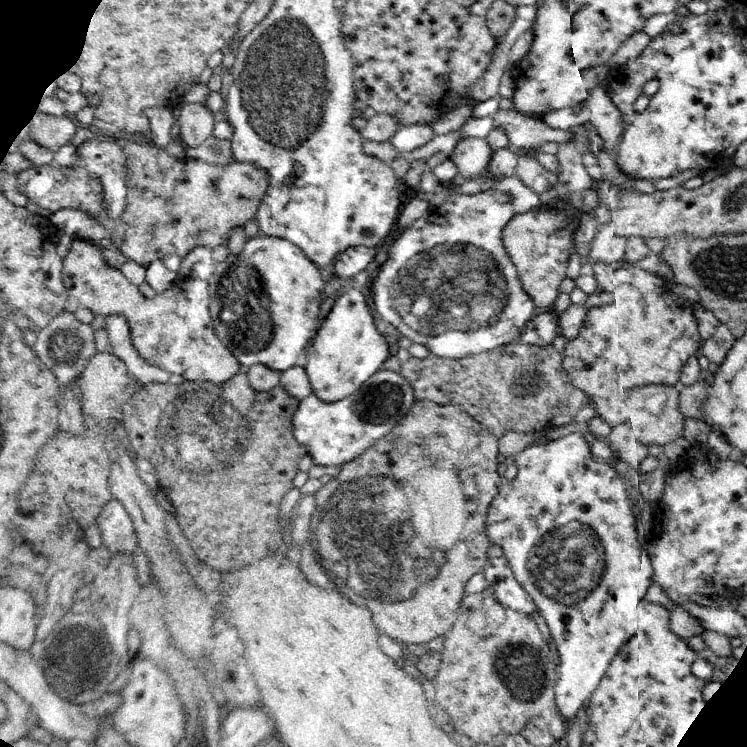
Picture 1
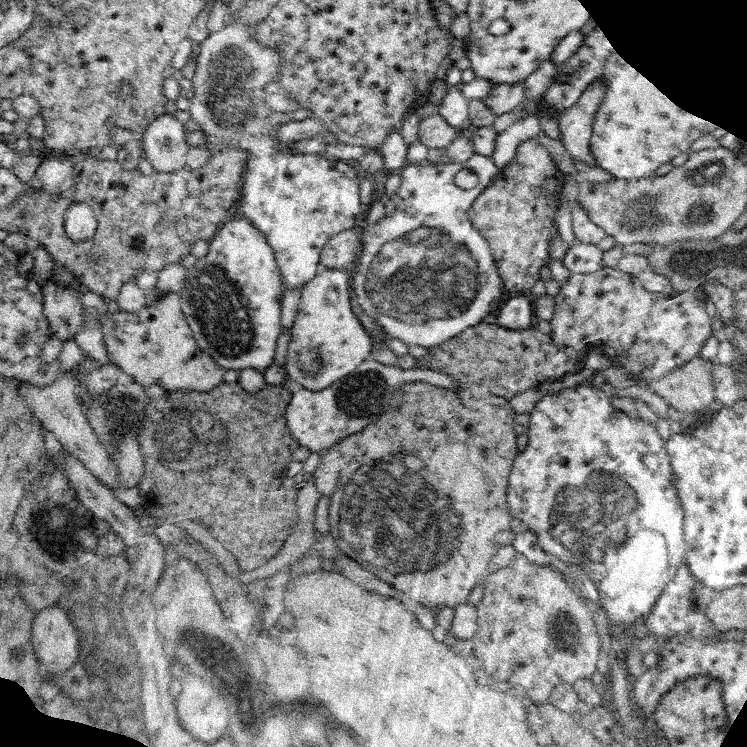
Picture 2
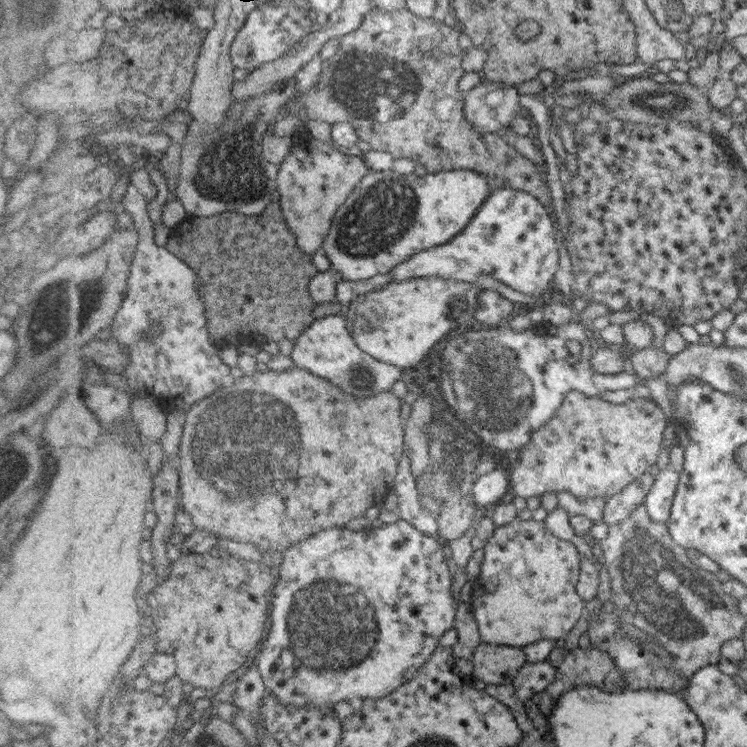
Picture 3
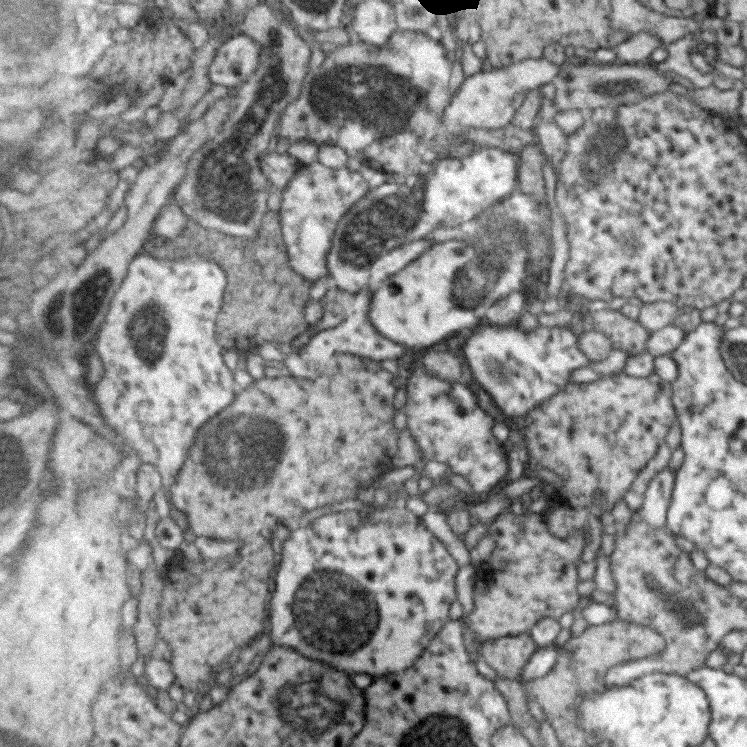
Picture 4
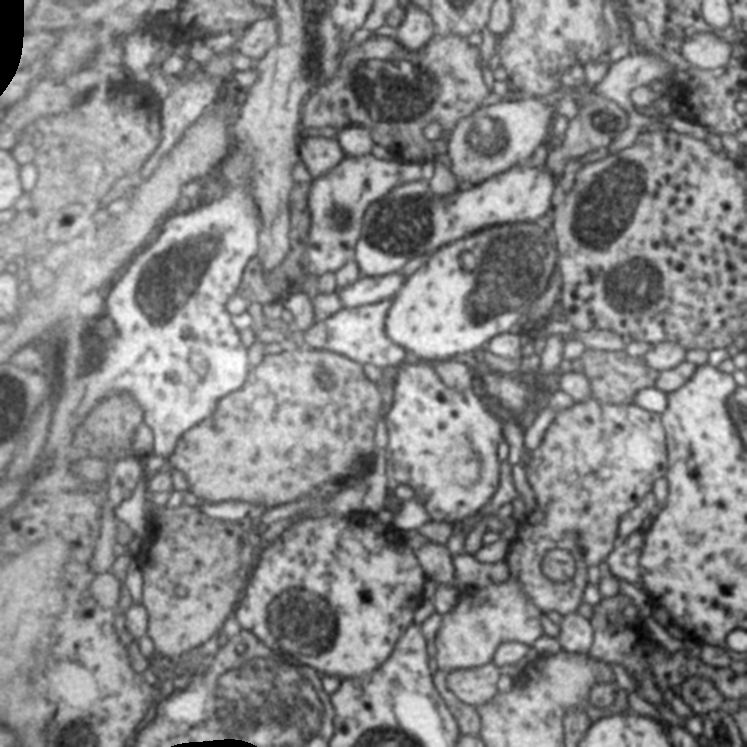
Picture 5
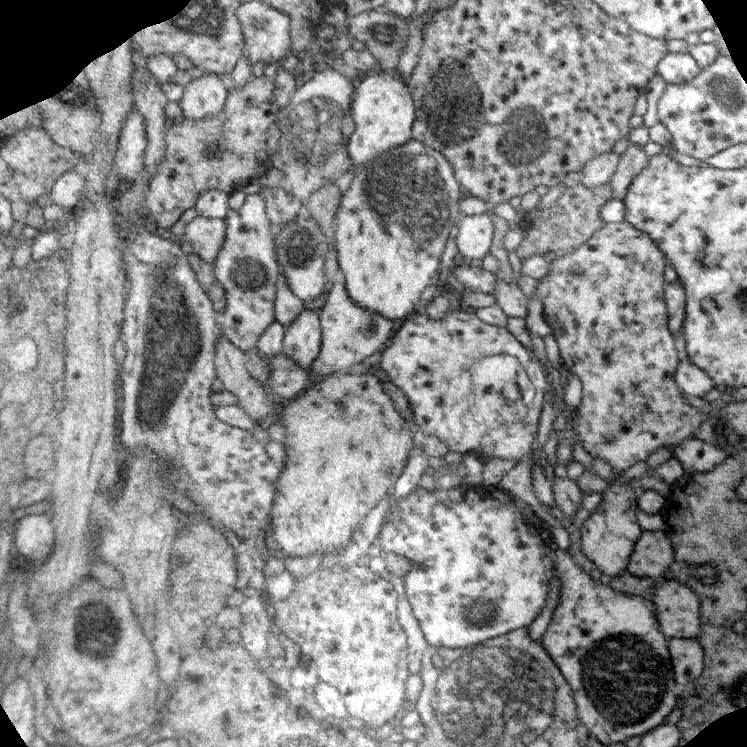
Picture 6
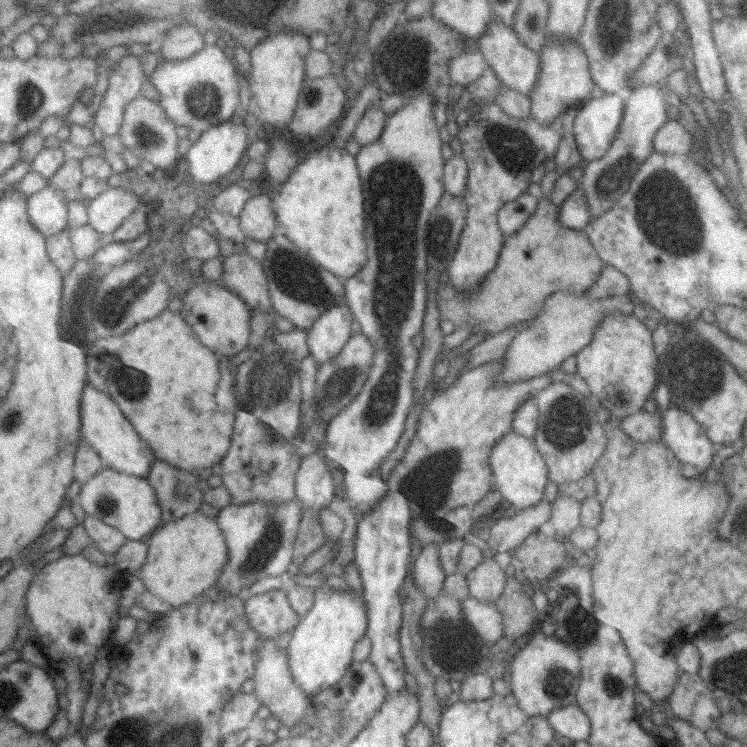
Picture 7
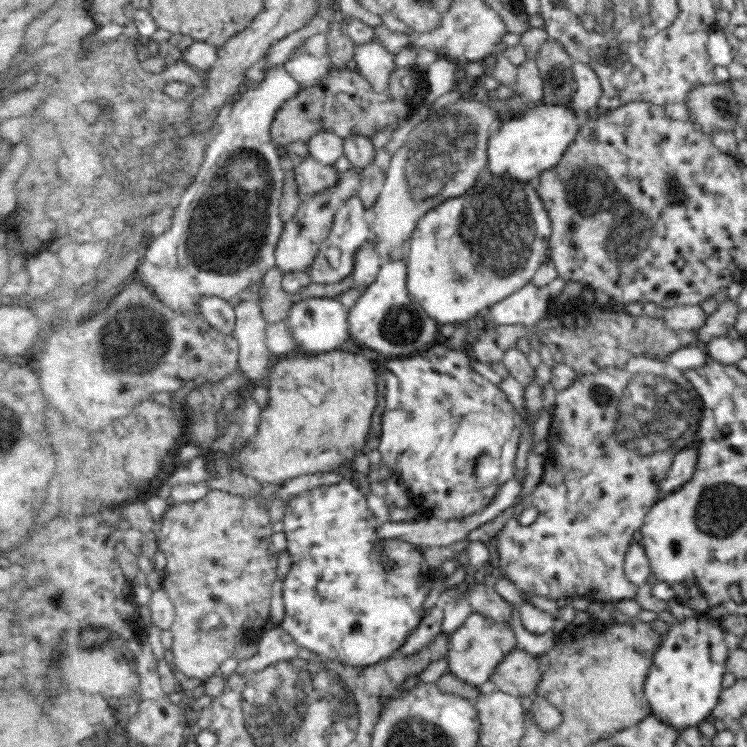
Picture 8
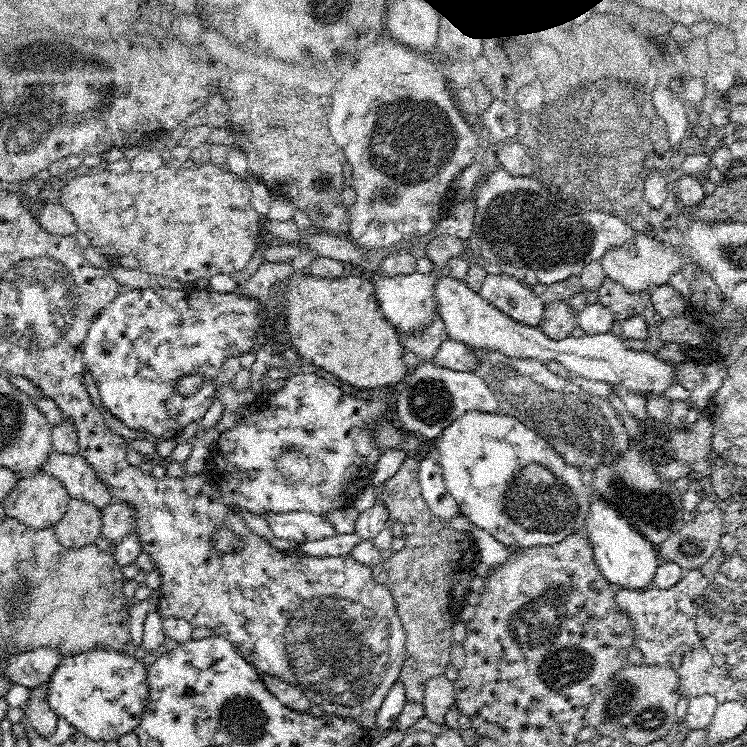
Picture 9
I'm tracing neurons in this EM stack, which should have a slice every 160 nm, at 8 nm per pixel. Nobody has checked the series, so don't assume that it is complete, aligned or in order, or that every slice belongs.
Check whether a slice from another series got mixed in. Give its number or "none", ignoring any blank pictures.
7

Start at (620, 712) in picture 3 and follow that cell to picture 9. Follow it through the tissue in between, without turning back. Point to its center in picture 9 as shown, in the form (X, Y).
(102, 695)

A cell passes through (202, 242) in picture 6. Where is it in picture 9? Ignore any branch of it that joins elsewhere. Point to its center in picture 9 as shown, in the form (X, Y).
(559, 319)

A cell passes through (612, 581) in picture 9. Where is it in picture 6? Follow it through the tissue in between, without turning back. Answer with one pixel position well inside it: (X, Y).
(384, 110)

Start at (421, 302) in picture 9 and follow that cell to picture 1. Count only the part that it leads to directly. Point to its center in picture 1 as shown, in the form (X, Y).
(291, 102)

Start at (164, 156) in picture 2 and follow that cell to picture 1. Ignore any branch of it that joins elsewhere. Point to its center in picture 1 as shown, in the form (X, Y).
(198, 123)

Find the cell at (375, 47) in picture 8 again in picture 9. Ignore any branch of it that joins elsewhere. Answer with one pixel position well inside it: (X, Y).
(466, 319)

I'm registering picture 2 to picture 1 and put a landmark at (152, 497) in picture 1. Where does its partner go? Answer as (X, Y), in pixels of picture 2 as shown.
(149, 511)

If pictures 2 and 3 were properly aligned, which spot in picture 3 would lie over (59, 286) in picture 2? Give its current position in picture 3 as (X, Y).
(325, 62)

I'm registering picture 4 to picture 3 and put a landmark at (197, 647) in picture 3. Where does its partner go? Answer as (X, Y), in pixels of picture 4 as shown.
(192, 661)

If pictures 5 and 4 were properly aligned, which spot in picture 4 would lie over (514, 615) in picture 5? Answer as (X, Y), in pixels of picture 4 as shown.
(544, 585)

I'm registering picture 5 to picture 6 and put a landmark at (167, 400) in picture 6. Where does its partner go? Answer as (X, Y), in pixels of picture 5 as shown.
(195, 267)

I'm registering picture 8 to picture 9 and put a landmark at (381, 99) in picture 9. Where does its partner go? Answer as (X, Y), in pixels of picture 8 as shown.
(99, 362)

